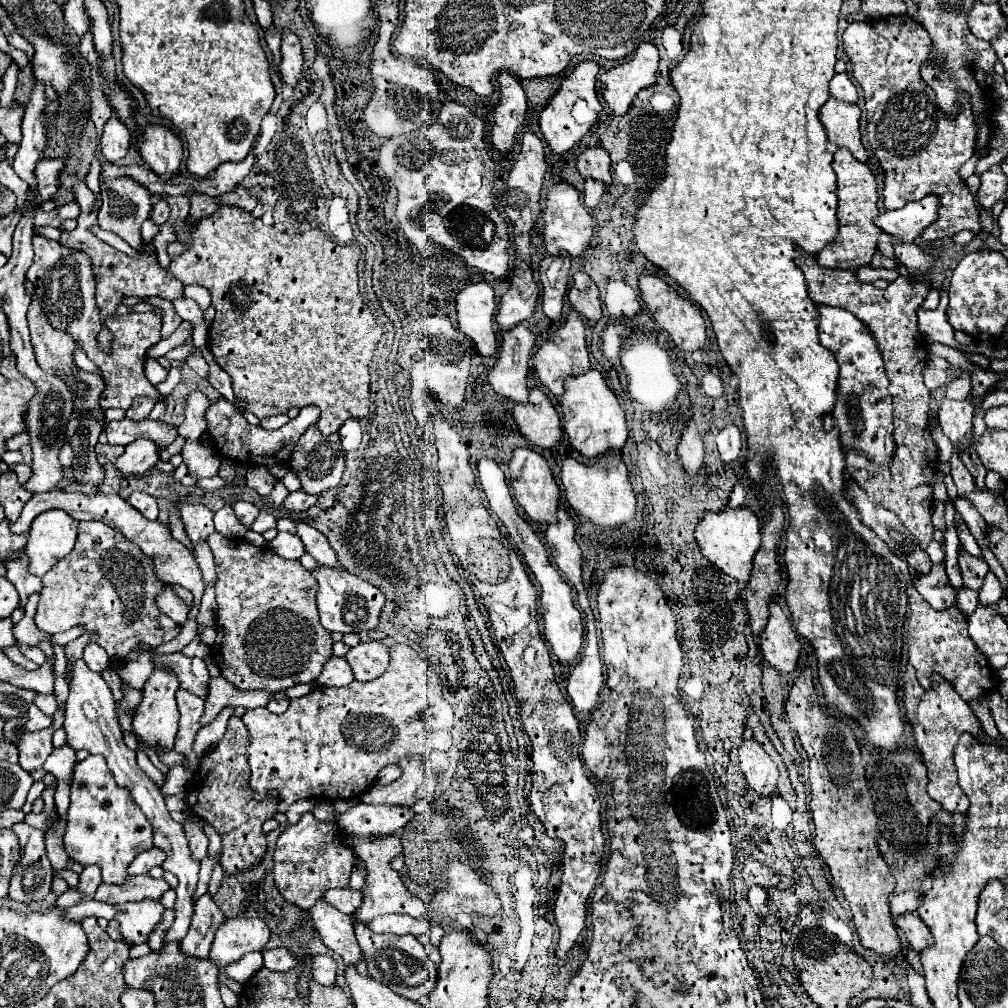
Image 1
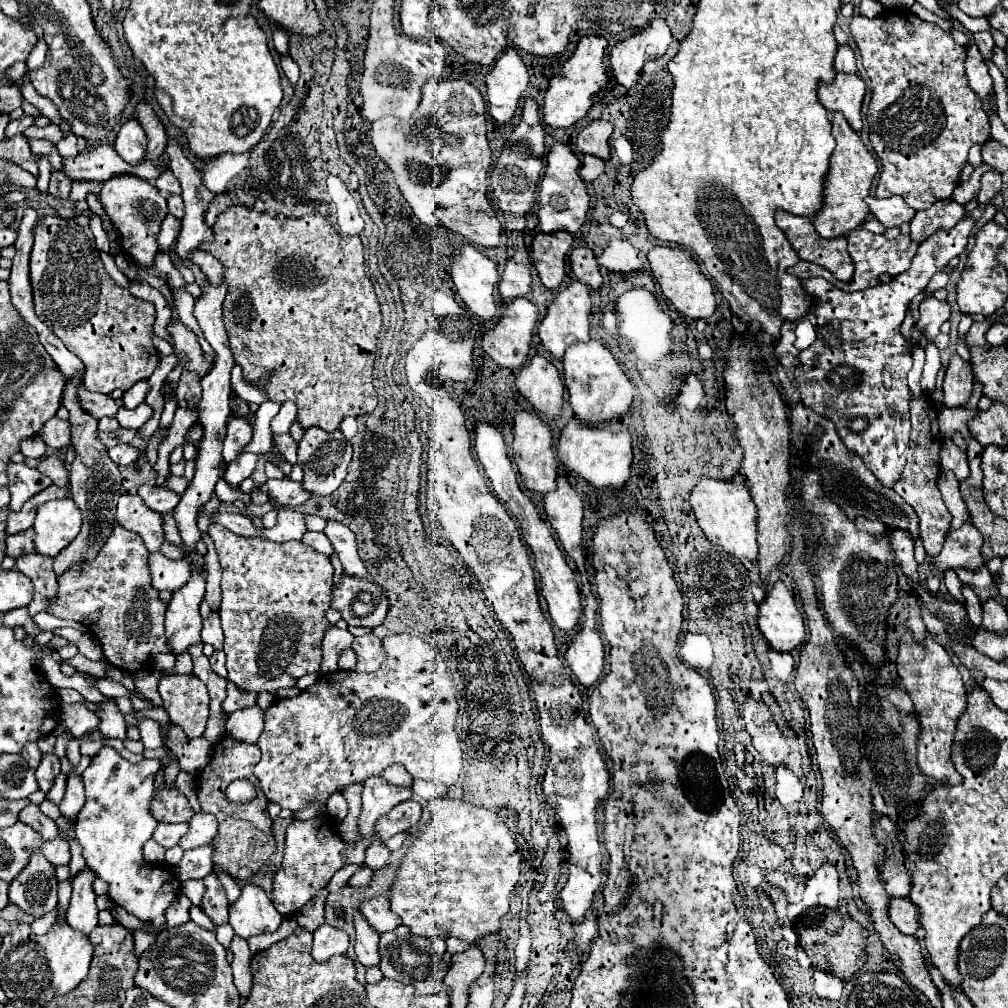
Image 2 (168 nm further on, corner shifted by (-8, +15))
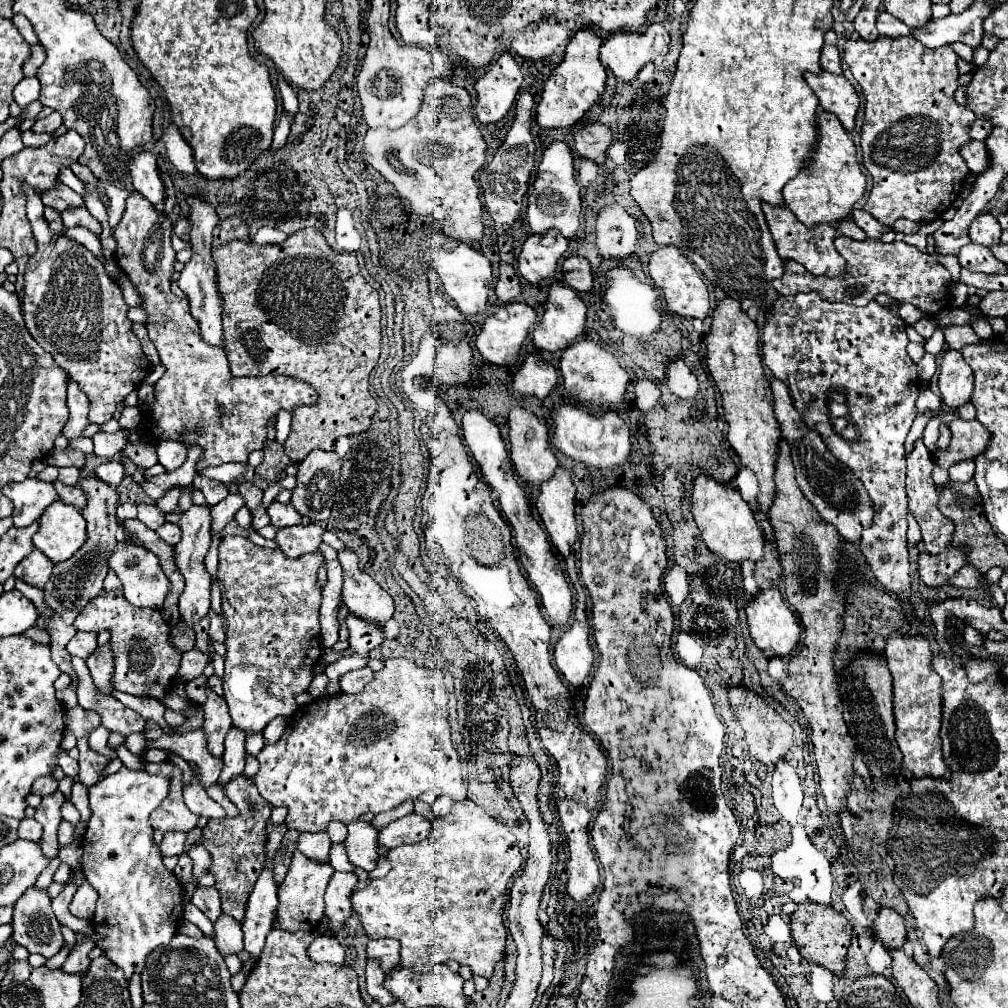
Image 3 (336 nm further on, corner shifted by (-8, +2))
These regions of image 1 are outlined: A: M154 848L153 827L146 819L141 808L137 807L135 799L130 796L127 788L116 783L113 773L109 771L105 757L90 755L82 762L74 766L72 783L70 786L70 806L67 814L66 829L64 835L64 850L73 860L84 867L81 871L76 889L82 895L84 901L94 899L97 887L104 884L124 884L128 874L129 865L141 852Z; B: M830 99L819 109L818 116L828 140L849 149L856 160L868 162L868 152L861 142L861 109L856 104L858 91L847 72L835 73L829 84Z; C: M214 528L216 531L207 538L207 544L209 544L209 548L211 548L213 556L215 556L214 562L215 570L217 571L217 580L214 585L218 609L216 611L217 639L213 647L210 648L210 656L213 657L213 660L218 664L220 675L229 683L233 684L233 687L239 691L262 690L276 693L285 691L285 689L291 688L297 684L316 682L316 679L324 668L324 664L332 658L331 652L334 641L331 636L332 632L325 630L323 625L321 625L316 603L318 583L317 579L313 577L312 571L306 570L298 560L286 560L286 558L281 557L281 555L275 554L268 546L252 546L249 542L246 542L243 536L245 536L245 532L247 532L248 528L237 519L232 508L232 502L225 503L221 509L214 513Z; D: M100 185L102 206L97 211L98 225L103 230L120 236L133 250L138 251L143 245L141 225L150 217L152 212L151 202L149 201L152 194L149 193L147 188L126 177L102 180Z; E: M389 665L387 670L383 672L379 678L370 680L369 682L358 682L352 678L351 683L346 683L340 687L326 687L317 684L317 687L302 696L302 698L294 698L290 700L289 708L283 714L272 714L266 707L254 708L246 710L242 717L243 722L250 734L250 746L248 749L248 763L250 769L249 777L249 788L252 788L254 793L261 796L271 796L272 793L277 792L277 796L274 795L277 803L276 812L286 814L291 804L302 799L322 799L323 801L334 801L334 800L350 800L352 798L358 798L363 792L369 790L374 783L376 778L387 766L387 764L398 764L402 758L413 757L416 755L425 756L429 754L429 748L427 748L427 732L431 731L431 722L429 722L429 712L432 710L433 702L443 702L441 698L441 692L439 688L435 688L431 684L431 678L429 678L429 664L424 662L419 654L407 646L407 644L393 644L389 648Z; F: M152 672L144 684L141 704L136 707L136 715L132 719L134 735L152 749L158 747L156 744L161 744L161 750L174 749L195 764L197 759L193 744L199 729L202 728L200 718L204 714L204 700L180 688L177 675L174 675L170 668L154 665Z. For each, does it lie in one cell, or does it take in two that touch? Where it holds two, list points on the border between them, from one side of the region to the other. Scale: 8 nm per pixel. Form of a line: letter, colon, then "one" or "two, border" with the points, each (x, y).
A: two, border (83, 866), (94, 863), (100, 869), (102, 882)
B: two, border (830, 97), (843, 99), (855, 103)
C: two, border (216, 531), (228, 537), (242, 539)
D: one
E: one
F: two, border (179, 687), (175, 693), (179, 719), (174, 735), (174, 748)

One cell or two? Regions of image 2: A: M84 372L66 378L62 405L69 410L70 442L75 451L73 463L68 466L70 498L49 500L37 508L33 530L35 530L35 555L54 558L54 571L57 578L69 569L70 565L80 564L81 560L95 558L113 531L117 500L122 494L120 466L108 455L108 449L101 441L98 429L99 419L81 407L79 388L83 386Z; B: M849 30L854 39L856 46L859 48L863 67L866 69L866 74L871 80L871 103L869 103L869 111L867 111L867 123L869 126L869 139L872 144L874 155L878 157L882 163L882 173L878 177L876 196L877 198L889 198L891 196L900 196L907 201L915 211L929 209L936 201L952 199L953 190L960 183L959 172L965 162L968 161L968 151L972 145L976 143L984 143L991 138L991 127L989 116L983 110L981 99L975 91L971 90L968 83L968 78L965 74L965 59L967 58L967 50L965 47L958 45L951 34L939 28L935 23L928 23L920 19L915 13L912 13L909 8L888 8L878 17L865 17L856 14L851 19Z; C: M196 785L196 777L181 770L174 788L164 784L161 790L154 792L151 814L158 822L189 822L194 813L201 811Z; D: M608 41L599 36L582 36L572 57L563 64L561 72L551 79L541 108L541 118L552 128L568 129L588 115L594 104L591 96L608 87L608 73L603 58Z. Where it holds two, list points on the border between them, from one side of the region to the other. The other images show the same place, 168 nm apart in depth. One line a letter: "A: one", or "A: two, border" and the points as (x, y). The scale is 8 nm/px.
A: two, border (71, 496), (72, 501), (81, 512), (80, 528), (71, 542), (53, 557)
B: one
C: two, border (174, 787), (186, 797), (194, 812)
D: one

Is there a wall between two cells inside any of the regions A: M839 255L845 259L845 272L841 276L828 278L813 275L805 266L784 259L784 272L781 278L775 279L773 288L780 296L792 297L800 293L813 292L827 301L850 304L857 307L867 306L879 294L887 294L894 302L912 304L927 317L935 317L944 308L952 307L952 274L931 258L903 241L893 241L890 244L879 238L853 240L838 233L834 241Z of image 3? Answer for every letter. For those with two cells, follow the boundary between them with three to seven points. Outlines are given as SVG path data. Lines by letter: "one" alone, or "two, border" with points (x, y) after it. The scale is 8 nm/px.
A: one

